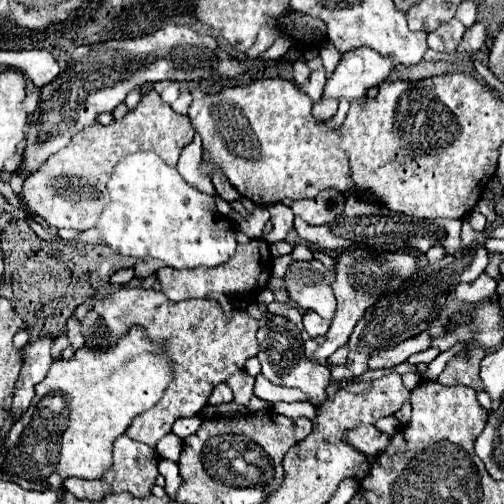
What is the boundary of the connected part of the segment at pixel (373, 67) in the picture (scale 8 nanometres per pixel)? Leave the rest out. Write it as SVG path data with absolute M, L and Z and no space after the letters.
M354 48L342 54L342 60L324 86L324 98L340 100L344 96L348 100L360 100L368 88L386 80L394 66L390 56L382 56L372 48Z

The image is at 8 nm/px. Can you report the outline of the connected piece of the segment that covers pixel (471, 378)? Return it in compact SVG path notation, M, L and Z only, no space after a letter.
M470 348L468 350L470 356L464 354L456 354L444 368L444 372L438 376L438 382L442 382L444 386L470 386L476 392L484 390L482 388L482 380L478 376L478 364L480 360L488 354L488 350L484 348Z

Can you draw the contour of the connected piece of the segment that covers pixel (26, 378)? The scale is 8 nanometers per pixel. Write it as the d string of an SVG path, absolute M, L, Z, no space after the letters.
M48 334L34 342L28 342L22 348L24 364L20 370L20 378L16 382L16 394L14 394L14 404L12 404L12 412L16 414L16 418L20 418L26 412L26 408L30 406L30 400L34 398L34 386L46 378L48 368L54 362L50 354L52 342L54 342L54 336Z

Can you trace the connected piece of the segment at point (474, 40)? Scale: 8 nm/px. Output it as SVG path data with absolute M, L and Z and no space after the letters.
M476 22L472 28L468 28L462 36L462 42L458 44L460 54L472 54L474 50L480 50L486 42L486 28L482 22Z

